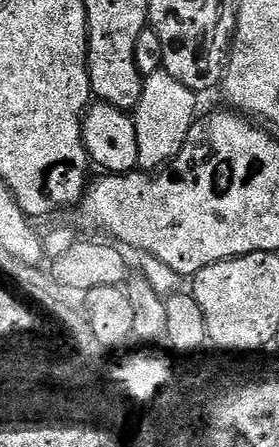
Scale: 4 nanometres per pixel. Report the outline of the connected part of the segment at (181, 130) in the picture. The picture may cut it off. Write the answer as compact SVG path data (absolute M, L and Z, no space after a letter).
M164 70L144 78L142 95L132 113L138 135L138 167L143 172L155 172L176 157L197 118L198 101L199 96L192 89Z

